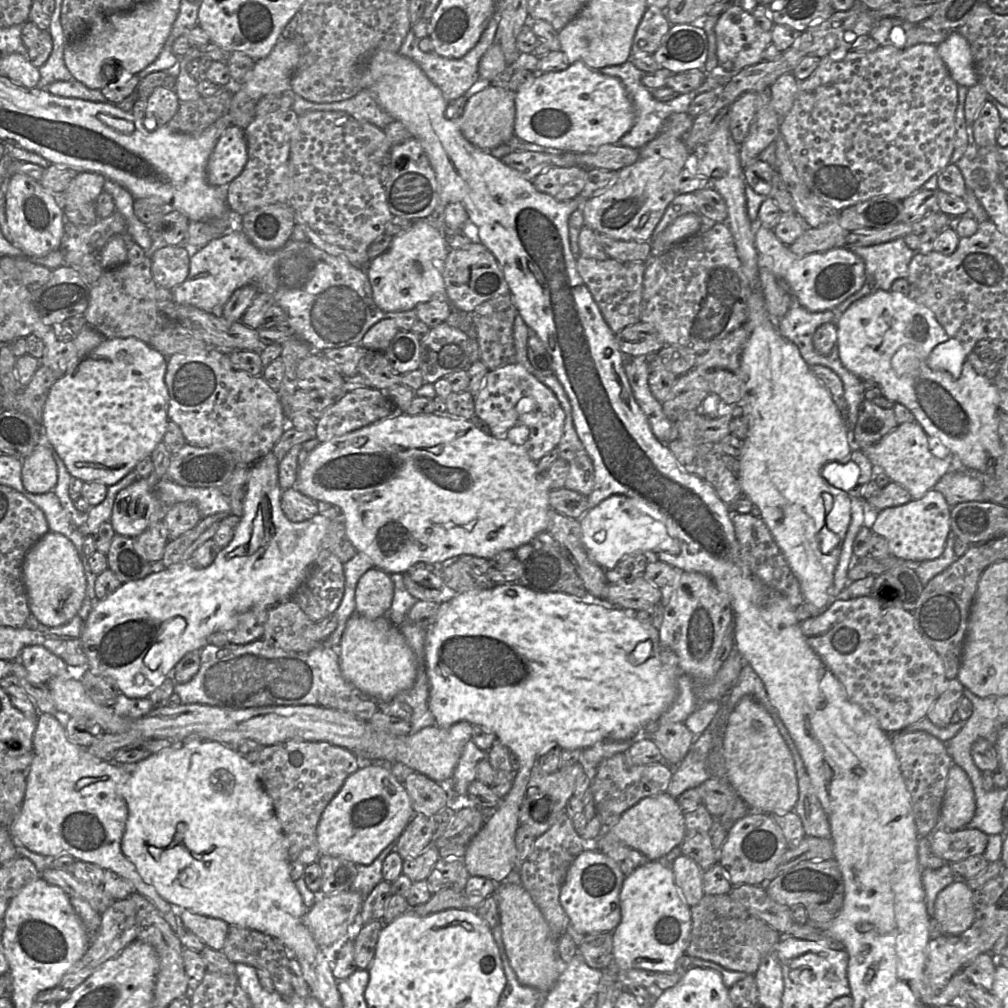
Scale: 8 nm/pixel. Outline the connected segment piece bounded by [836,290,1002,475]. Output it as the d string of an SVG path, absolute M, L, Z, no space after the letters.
M878 290L852 303L836 321L836 326L839 358L848 371L871 377L889 401L906 406L926 434L938 438L949 449L955 469L991 471L992 475L994 461L1002 453L998 433L999 396L991 380L977 373L968 360L964 361L958 378L928 366L926 359L933 348L950 338L929 308L906 294Z

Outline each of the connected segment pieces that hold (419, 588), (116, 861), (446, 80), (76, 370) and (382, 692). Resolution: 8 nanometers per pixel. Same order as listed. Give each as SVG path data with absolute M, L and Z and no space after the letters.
M400 572L404 575L404 584L408 592L416 599L444 603L457 595L448 588L440 576L428 572Z
M39 714L33 736L34 758L26 771L24 800L9 828L13 840L47 858L69 855L129 880L135 891L158 909L176 934L178 909L162 898L154 886L144 881L135 864L121 850L128 807L125 799L118 794L118 784L130 773L126 773L124 765L101 760L70 741L64 719Z
M495 14L491 17L486 29L482 33L478 43L469 50L462 58L451 59L437 55L433 52L423 52L419 49L419 38L411 29L406 35L402 46L398 53L415 61L427 77L442 91L443 97L446 101L452 101L466 94L466 92L478 81L479 61L484 53L494 43L494 38L499 25L499 15Z
M136 338L105 339L92 351L77 356L66 373L51 386L44 405L43 440L58 454L68 472L85 482L111 486L119 482L163 441L169 418L169 392L165 383L167 359Z
M357 614L351 616L343 632L338 654L343 677L376 702L393 699L410 689L416 680L416 657L401 631L386 615L374 620Z

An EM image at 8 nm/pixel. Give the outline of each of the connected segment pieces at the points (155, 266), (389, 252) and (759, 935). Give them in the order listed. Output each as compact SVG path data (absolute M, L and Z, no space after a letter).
M186 245L166 246L151 257L152 277L158 287L174 289L188 277L192 250Z
M427 219L413 221L408 230L393 236L390 247L367 266L375 304L384 312L401 313L432 298L449 301L443 278L449 250L445 236Z
M728 894L707 895L691 907L692 927L685 954L714 962L731 971L755 974L763 958L775 950L781 934Z

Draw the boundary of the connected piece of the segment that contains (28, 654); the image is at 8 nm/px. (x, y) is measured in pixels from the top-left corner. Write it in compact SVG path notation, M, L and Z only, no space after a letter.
M40 645L24 647L18 659L35 683L47 684L50 679L68 672L61 658Z

